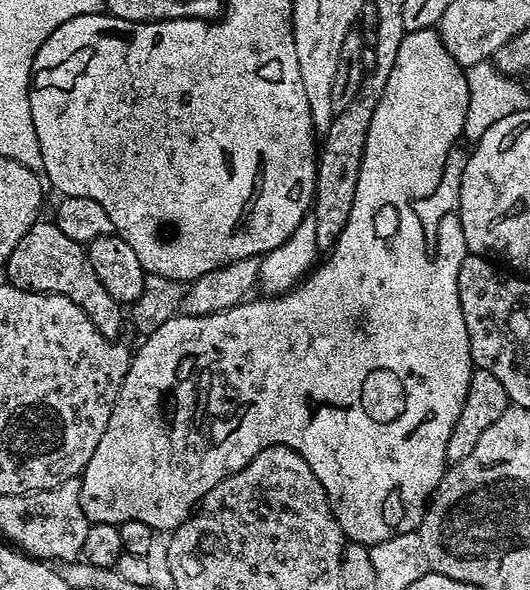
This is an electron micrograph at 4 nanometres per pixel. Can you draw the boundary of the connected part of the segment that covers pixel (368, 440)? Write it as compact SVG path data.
M424 28L405 33L402 45L398 45L398 57L394 57L394 69L390 69L390 77L386 80L386 89L382 89L382 101L378 101L378 109L374 109L374 117L370 117L350 221L346 221L342 237L338 237L331 251L327 252L325 259L328 260L324 264L321 262L291 291L282 295L260 299L252 297L236 307L212 315L178 313L166 321L166 325L158 325L154 333L143 336L144 344L135 348L132 364L122 381L122 389L118 389L106 433L102 433L102 441L98 441L94 457L90 457L79 476L82 513L86 513L89 524L119 525L126 521L146 521L146 525L150 525L157 533L171 533L195 512L200 500L210 493L210 489L214 489L214 485L241 471L249 461L258 457L258 453L262 453L262 449L282 446L294 449L304 458L306 465L314 469L314 477L318 477L322 489L326 489L328 504L338 525L351 542L365 545L381 543L419 528L428 501L445 473L448 463L446 441L450 441L450 429L454 429L454 421L458 421L458 413L462 413L462 401L466 401L466 389L470 389L474 364L466 321L462 317L462 305L458 301L458 269L465 255L469 254L466 237L462 233L462 221L456 213L441 221L435 228L436 248L431 255L428 243L424 240L425 224L418 211L416 216L411 199L423 200L432 195L434 189L438 189L442 165L446 165L446 153L450 153L450 149L457 146L463 136L466 105L470 101L470 89L466 85L464 72L465 68L460 67L458 61L450 57L450 53L446 53L446 45L442 45L439 30Z

